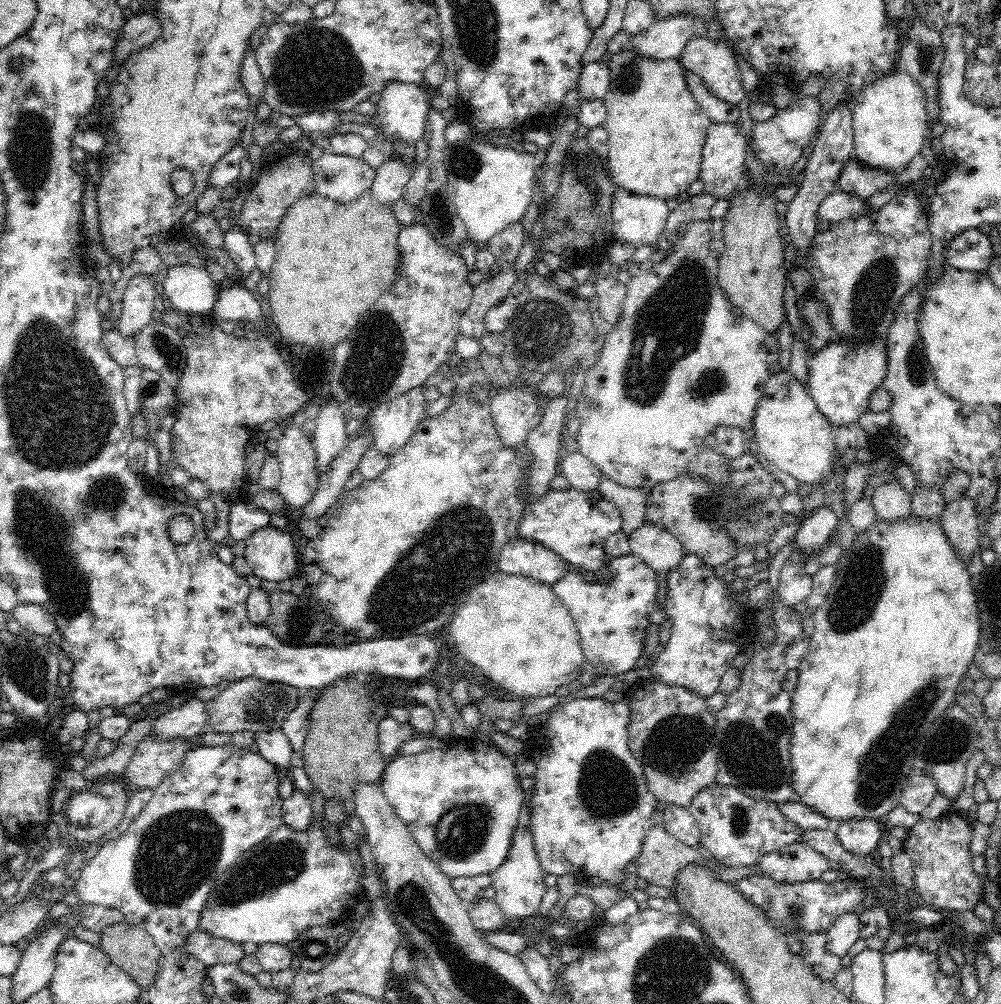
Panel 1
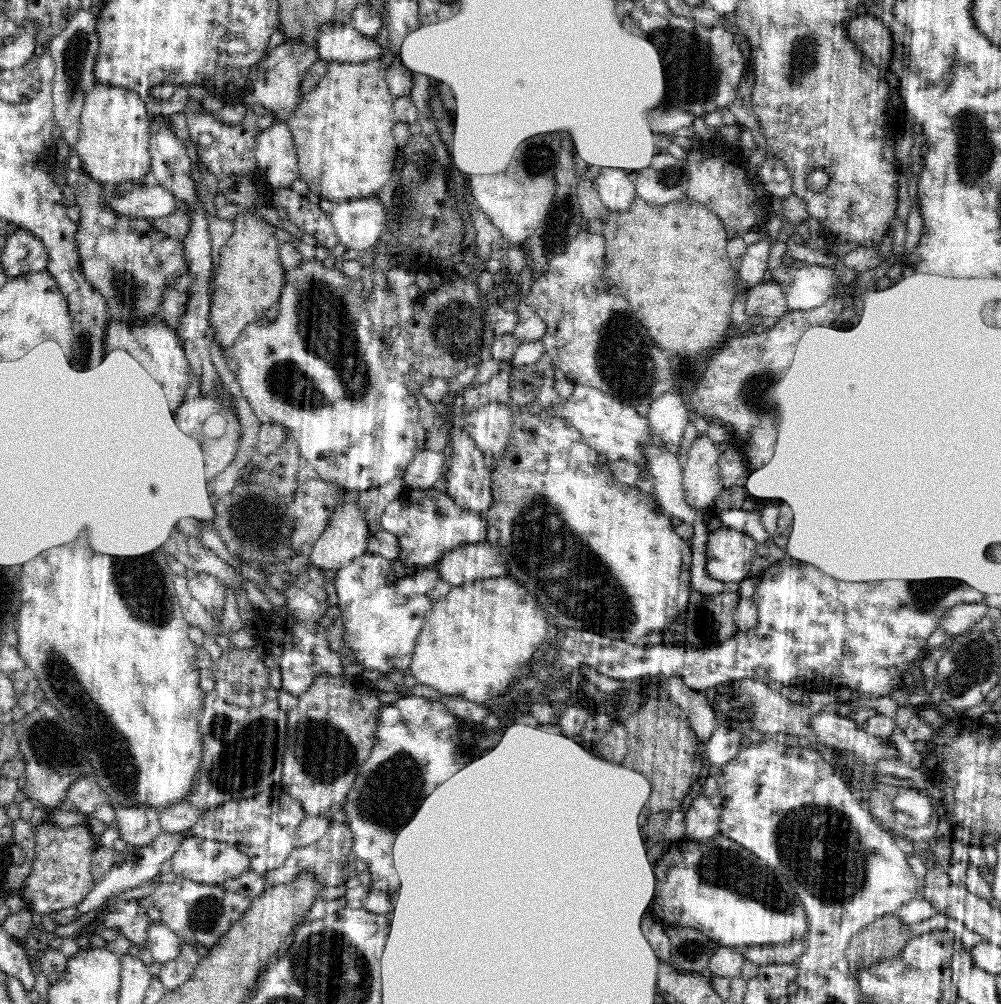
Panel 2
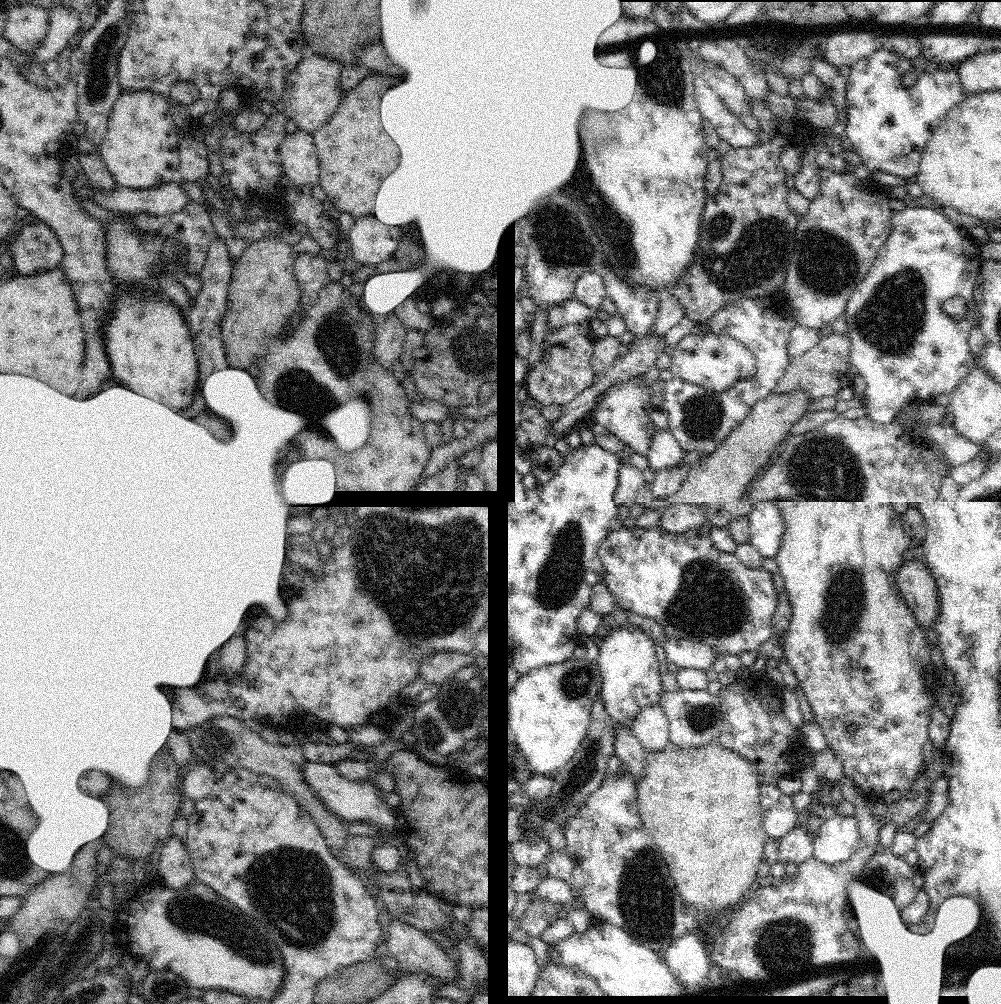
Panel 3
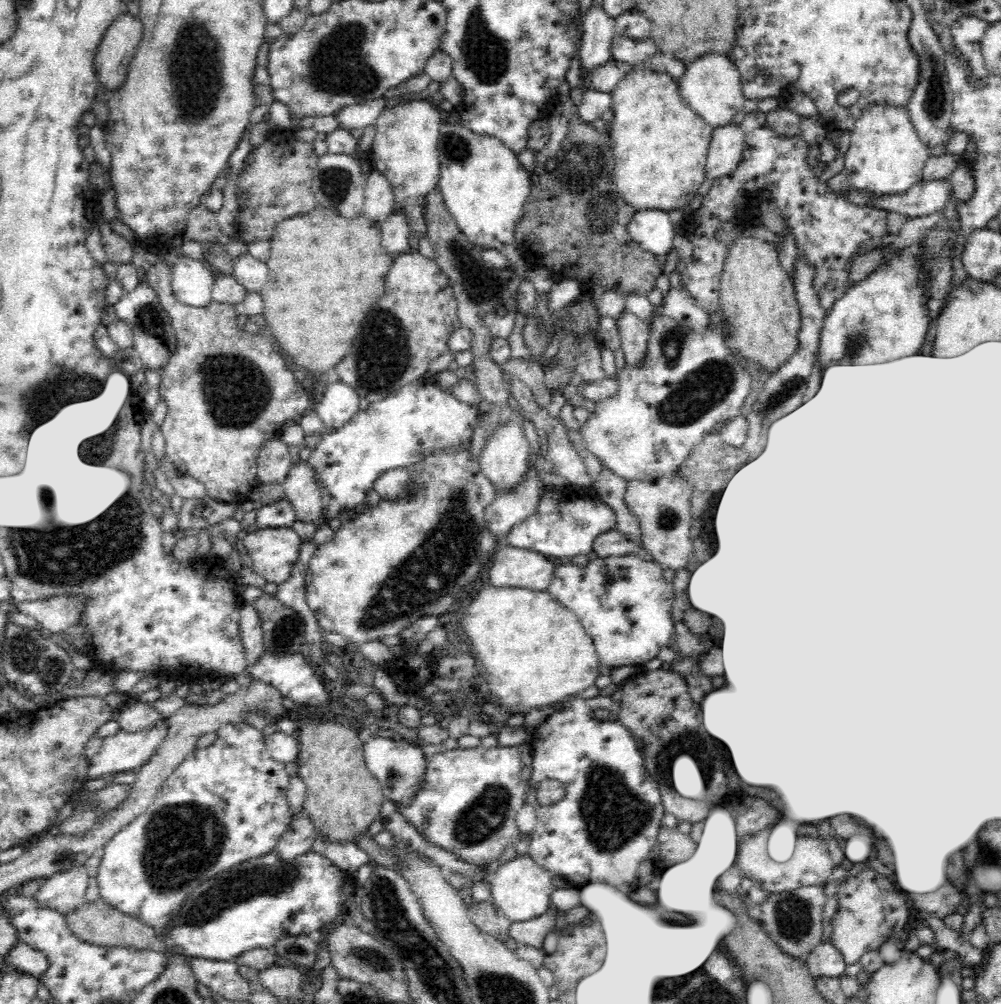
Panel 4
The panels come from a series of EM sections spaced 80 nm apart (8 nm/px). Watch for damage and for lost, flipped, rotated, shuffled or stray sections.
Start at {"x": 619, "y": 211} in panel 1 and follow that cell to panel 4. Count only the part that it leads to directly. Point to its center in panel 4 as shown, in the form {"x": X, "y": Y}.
{"x": 651, "y": 228}

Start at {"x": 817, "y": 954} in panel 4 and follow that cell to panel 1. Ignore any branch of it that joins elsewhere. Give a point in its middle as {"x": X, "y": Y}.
{"x": 844, "y": 932}

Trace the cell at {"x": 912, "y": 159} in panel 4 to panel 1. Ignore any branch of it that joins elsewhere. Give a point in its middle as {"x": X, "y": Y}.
{"x": 890, "y": 119}

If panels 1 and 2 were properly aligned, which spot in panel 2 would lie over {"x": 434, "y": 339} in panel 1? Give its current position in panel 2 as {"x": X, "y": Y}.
{"x": 566, "y": 339}

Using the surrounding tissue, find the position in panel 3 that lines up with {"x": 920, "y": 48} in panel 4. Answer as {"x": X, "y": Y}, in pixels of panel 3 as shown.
{"x": 111, "y": 42}

